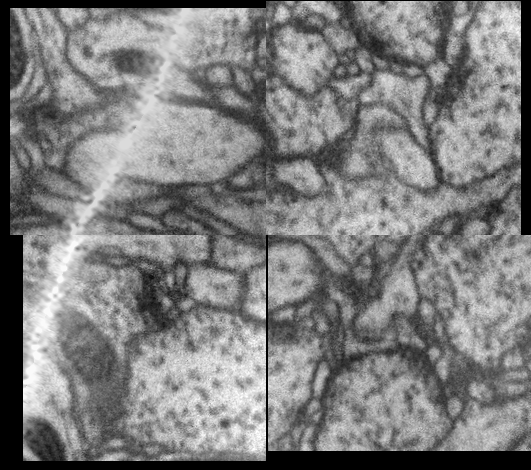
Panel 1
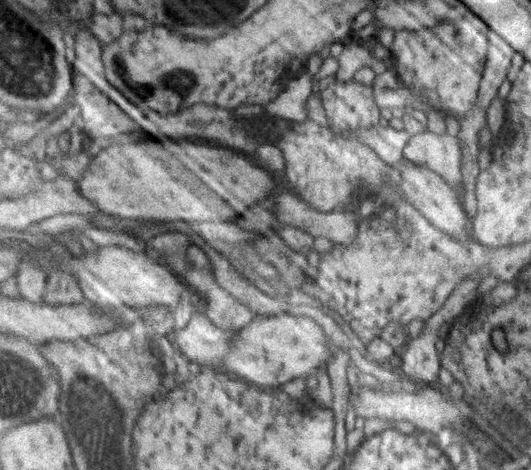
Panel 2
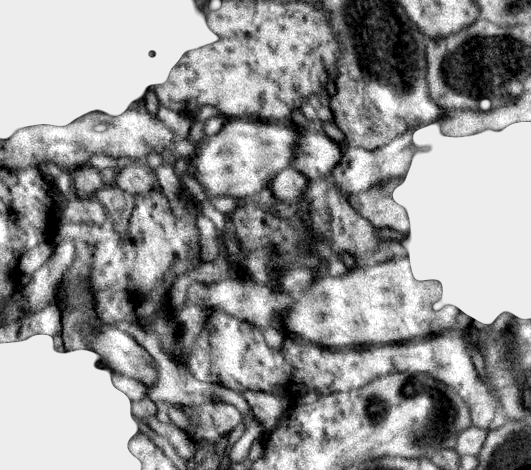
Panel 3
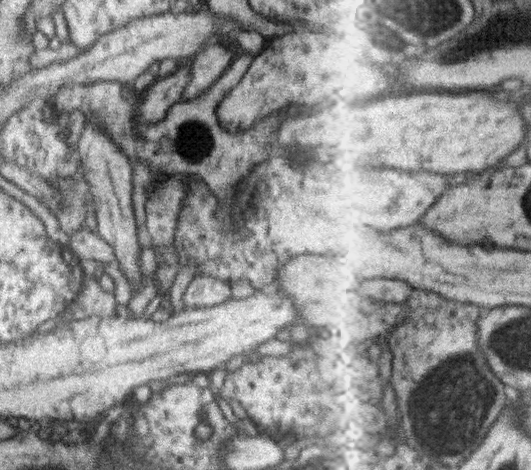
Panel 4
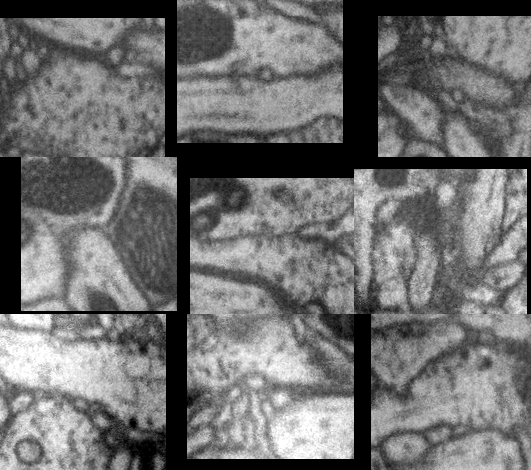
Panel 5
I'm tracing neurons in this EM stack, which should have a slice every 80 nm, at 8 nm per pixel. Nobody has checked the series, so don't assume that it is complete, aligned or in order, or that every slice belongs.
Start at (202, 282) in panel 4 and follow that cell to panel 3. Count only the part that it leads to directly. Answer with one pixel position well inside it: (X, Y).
(137, 179)

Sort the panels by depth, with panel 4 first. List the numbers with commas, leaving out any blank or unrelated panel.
4, 5, 3, 2, 1

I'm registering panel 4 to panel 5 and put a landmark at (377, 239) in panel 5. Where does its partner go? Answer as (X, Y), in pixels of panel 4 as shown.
(209, 209)

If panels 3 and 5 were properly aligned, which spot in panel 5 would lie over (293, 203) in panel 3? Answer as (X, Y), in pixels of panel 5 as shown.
(449, 410)

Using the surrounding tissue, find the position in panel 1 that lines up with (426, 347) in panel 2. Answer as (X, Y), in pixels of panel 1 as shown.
(402, 268)

